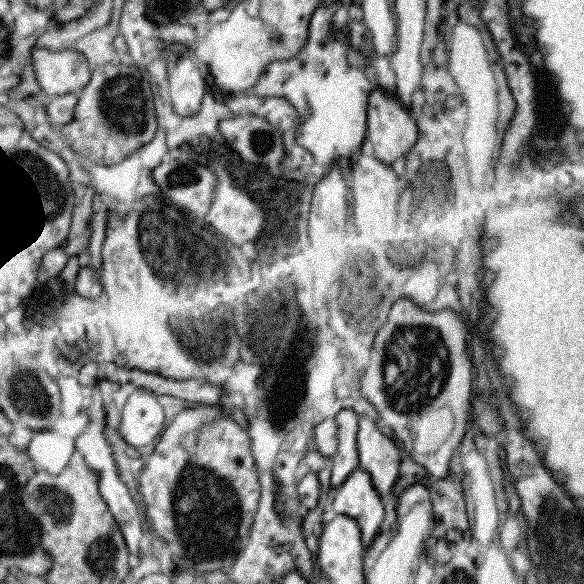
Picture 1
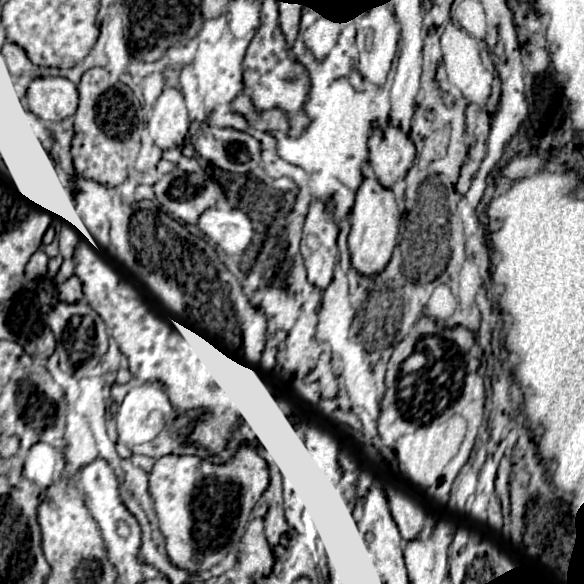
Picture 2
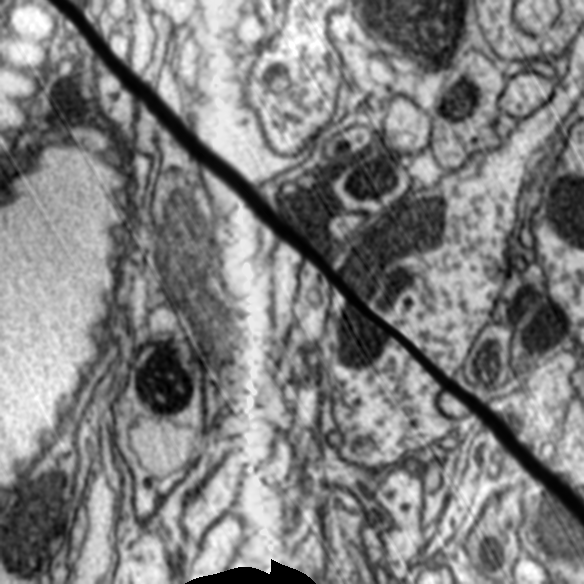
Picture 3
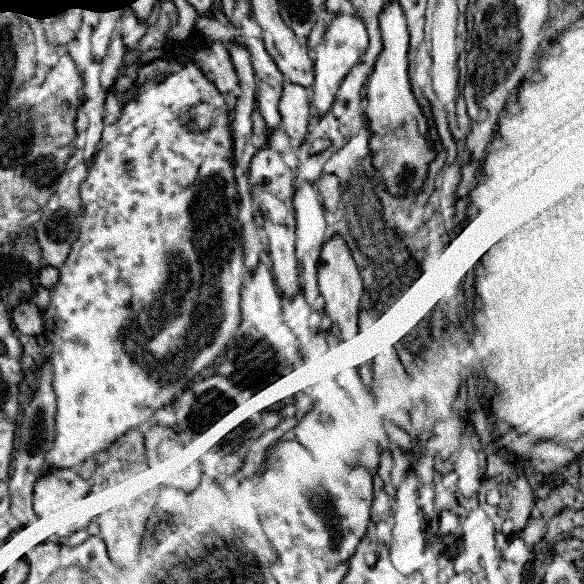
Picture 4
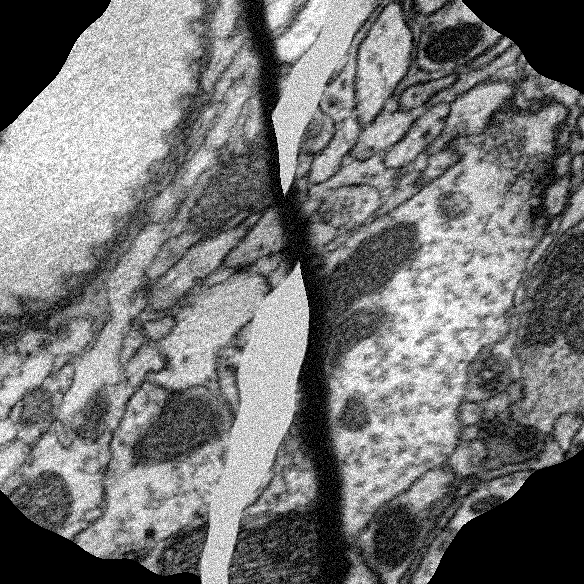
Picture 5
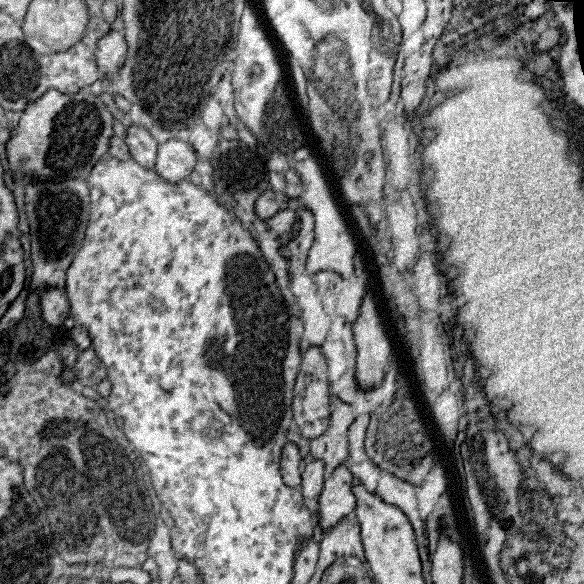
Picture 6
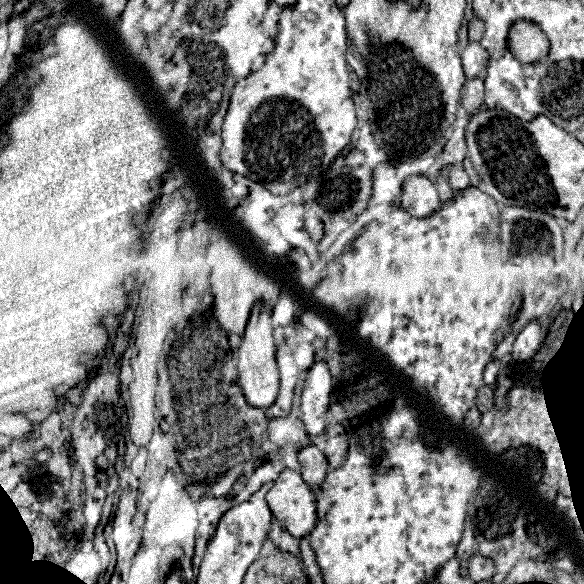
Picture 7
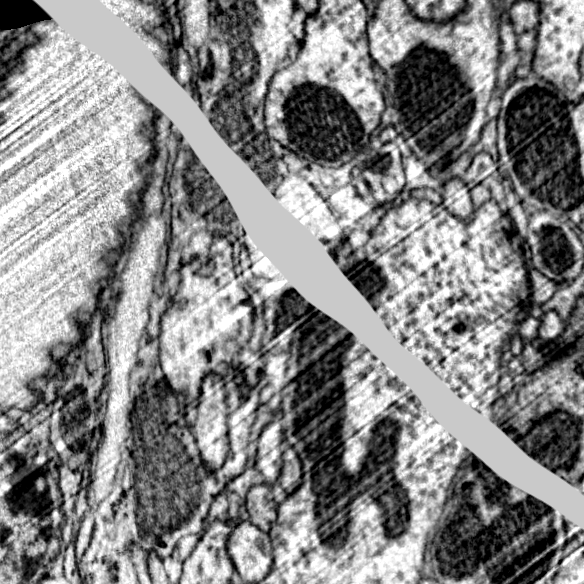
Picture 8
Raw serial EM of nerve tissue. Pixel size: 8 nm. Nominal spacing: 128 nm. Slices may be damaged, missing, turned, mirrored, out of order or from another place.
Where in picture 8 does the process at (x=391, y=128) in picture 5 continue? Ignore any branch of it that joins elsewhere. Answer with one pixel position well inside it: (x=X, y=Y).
(x=250, y=549)

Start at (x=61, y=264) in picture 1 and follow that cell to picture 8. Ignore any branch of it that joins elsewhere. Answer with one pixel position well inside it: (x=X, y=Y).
(x=551, y=327)

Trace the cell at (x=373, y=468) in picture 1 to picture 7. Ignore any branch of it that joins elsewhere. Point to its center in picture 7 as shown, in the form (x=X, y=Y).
(x=244, y=530)

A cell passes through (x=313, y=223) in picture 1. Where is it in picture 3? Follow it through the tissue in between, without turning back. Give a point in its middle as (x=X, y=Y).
(x=289, y=257)

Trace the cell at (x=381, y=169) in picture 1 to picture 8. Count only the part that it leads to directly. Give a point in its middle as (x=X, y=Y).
(x=210, y=435)

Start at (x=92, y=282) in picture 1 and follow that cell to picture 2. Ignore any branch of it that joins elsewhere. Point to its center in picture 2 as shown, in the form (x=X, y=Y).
(x=69, y=292)

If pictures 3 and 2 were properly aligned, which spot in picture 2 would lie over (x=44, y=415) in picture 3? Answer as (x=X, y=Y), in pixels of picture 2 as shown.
(x=548, y=417)

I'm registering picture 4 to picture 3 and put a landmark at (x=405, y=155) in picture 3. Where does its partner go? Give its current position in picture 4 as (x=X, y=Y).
(x=175, y=443)

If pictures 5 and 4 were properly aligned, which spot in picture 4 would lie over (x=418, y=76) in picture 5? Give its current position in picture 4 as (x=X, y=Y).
(x=299, y=33)

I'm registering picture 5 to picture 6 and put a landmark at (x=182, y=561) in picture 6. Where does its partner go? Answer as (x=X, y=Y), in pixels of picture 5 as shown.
(x=577, y=174)

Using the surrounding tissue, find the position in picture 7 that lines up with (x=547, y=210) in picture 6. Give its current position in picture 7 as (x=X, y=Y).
(x=39, y=187)

